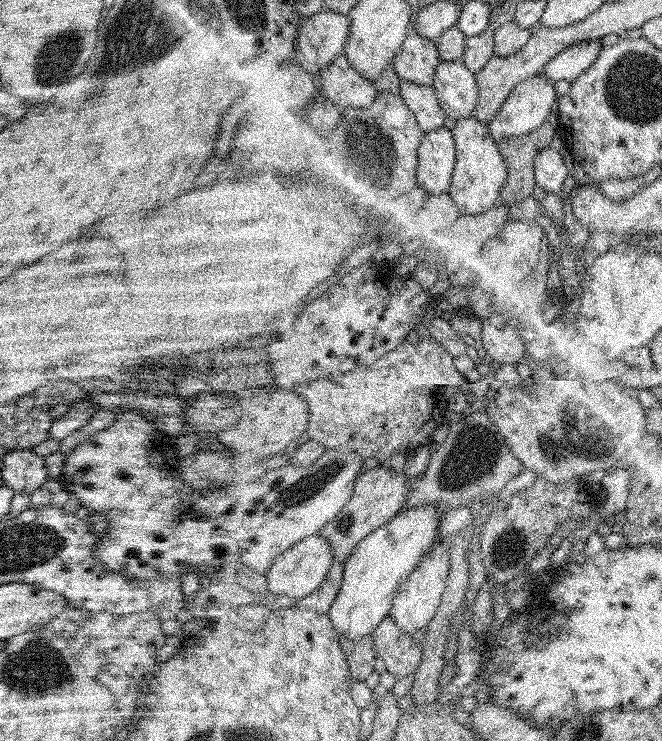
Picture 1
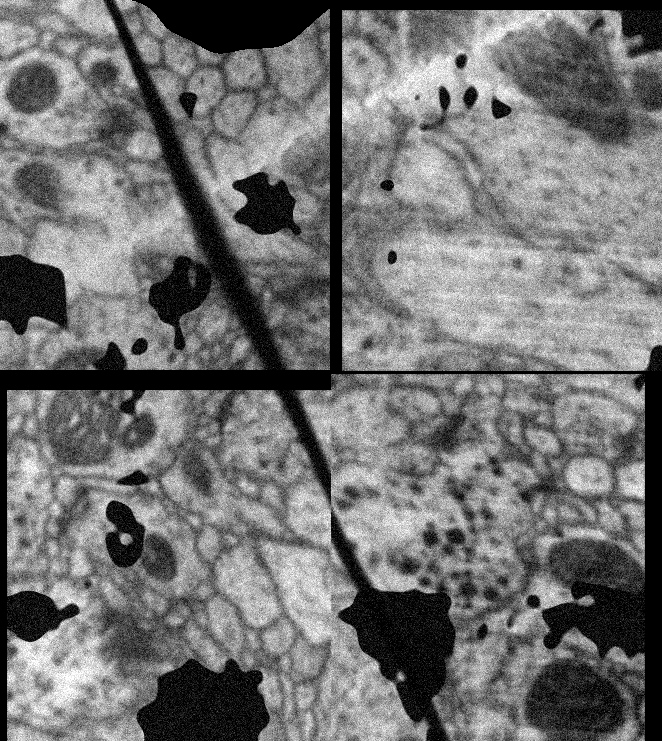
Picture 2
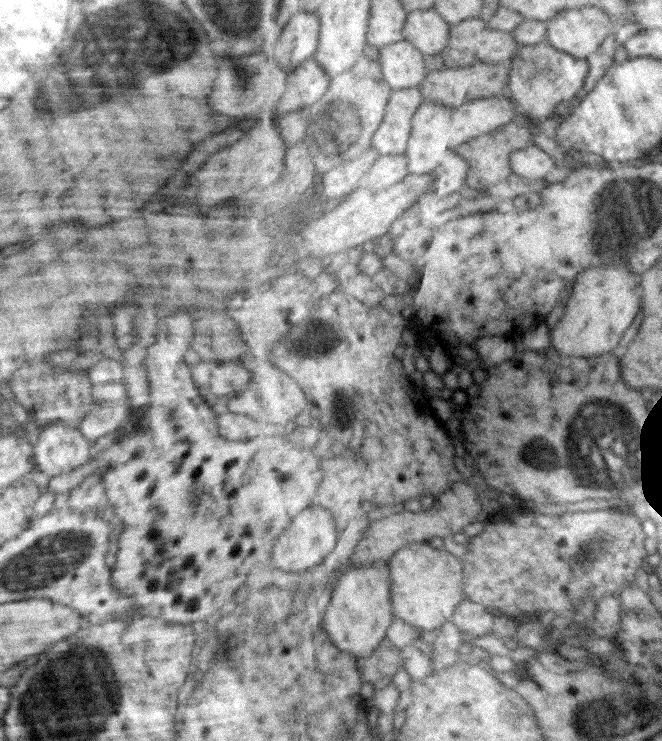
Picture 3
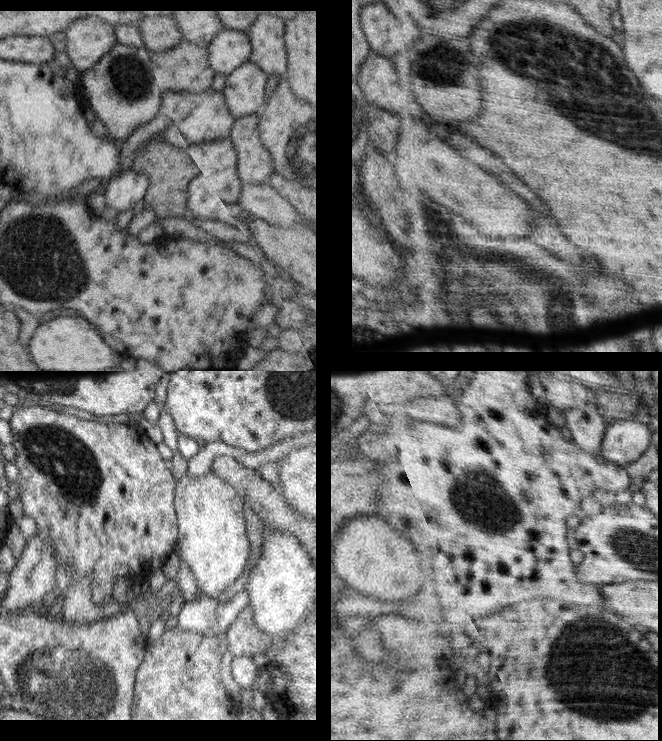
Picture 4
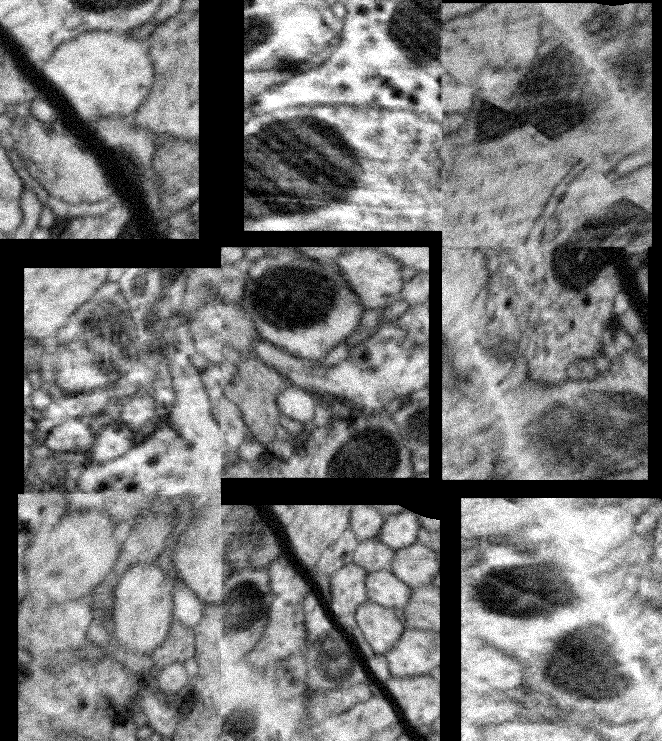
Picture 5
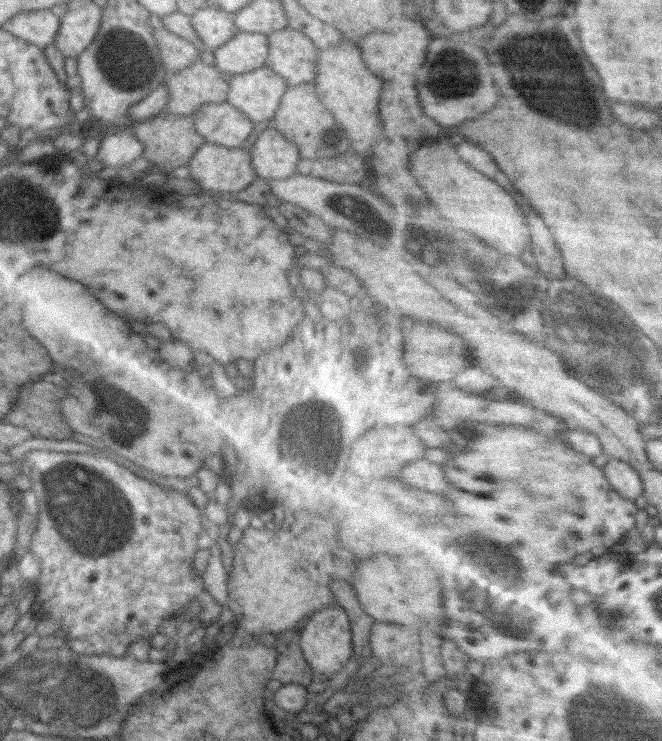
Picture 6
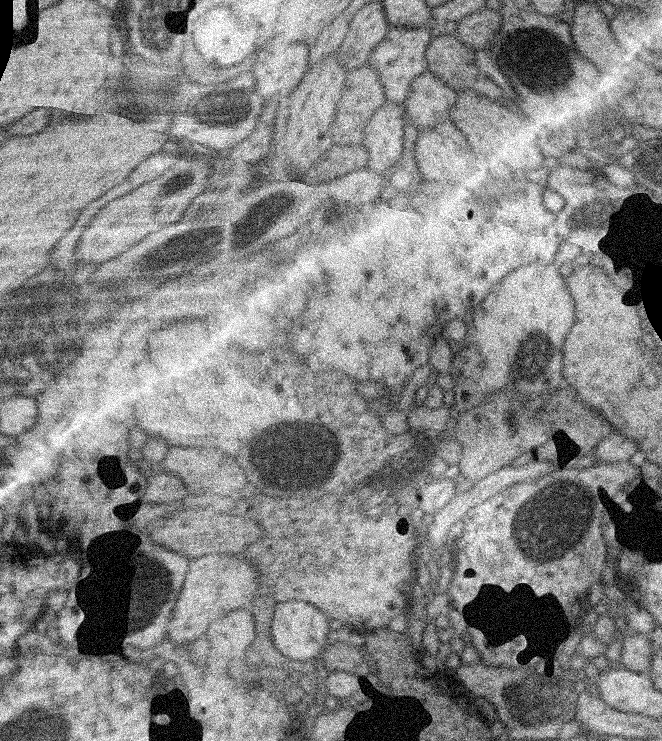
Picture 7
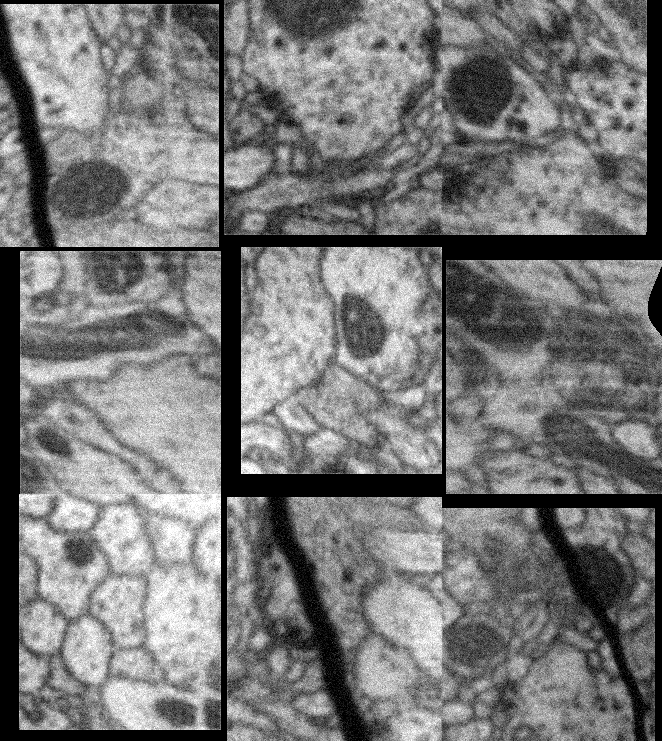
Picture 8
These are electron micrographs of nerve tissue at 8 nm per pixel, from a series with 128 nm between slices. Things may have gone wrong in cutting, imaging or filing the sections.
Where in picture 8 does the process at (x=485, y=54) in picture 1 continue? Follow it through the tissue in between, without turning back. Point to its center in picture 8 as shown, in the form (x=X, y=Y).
(x=31, y=497)

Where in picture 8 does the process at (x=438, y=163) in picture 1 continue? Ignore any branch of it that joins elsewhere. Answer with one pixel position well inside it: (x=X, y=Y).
(x=87, y=647)

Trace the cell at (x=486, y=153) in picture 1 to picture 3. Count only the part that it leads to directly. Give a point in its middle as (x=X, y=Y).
(x=437, y=135)

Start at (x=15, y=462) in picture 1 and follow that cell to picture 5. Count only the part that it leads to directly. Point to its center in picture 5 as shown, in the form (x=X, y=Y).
(x=70, y=435)

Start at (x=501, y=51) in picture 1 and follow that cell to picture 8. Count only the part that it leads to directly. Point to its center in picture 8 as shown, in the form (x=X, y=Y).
(x=648, y=561)

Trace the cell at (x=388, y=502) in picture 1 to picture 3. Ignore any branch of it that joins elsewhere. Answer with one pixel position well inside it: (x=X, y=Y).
(x=344, y=487)

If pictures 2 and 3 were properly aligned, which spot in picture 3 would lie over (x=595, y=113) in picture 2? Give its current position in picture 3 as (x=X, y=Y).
(x=79, y=79)

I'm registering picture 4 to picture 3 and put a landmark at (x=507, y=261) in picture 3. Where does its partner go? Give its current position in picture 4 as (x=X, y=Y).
(x=137, y=293)

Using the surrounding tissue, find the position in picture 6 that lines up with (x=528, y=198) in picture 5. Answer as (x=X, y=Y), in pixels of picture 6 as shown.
(x=548, y=203)

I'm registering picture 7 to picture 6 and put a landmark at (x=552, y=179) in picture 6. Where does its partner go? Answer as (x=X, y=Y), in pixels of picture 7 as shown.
(x=78, y=183)

